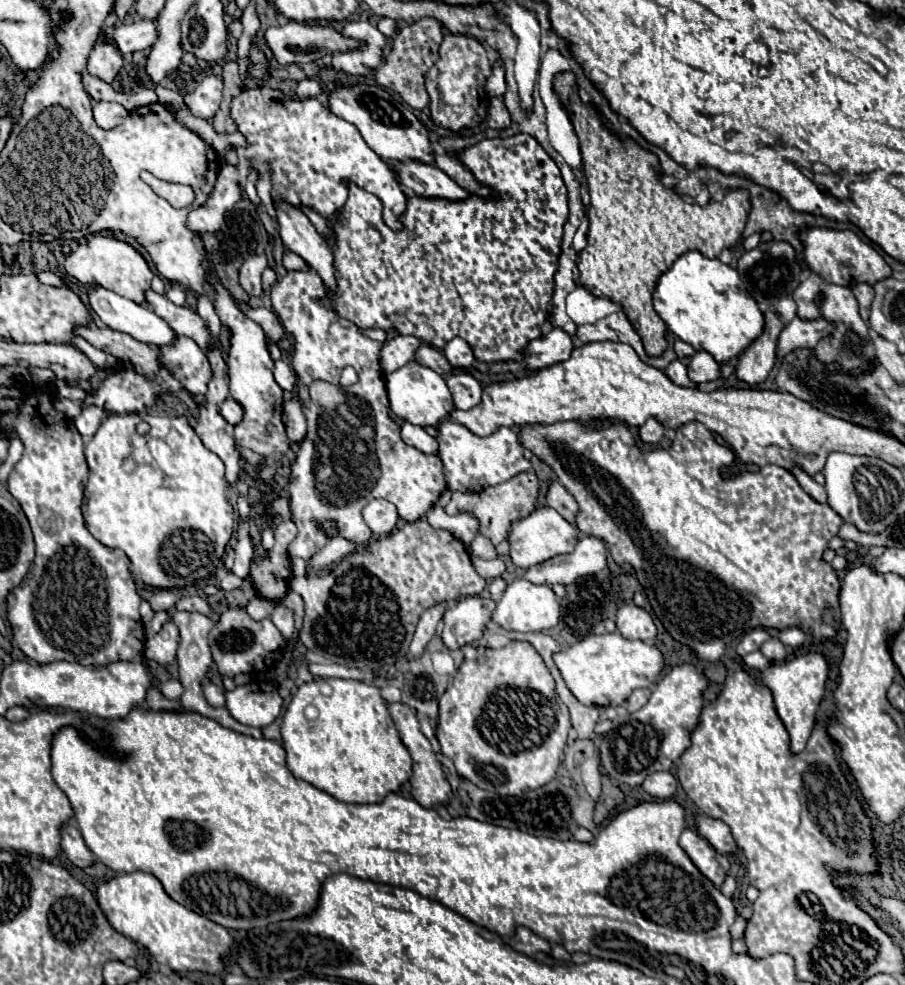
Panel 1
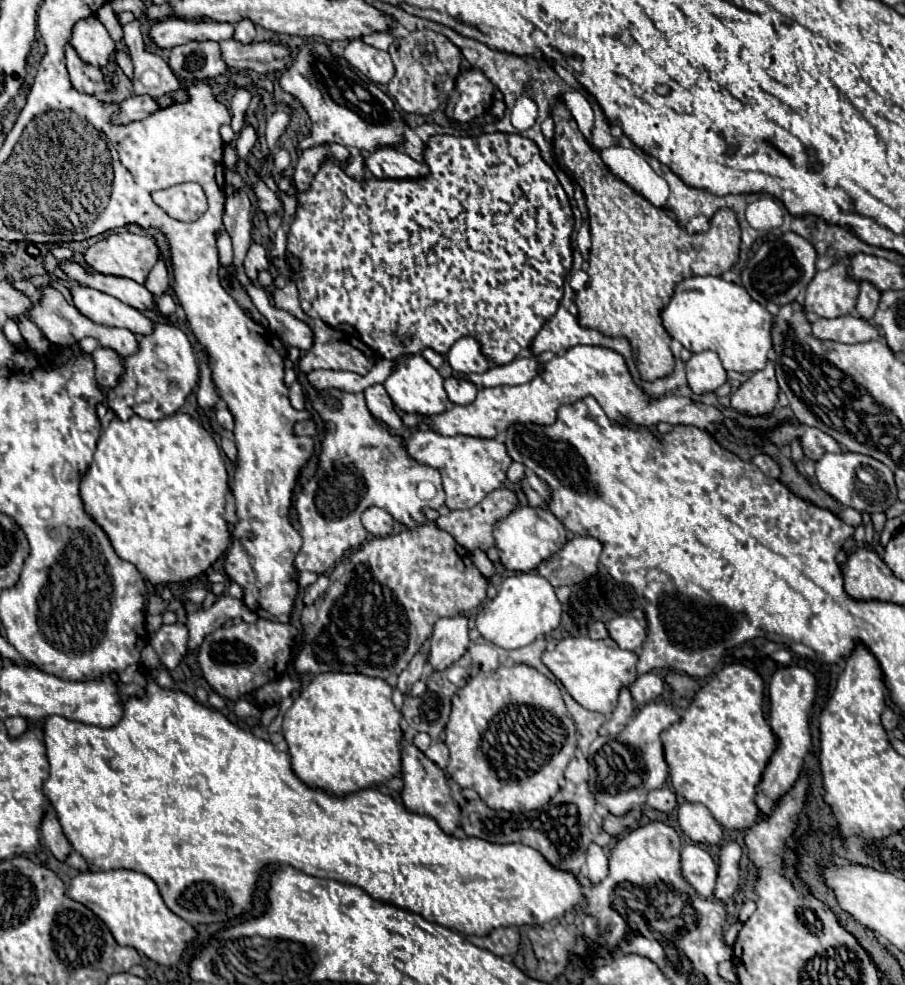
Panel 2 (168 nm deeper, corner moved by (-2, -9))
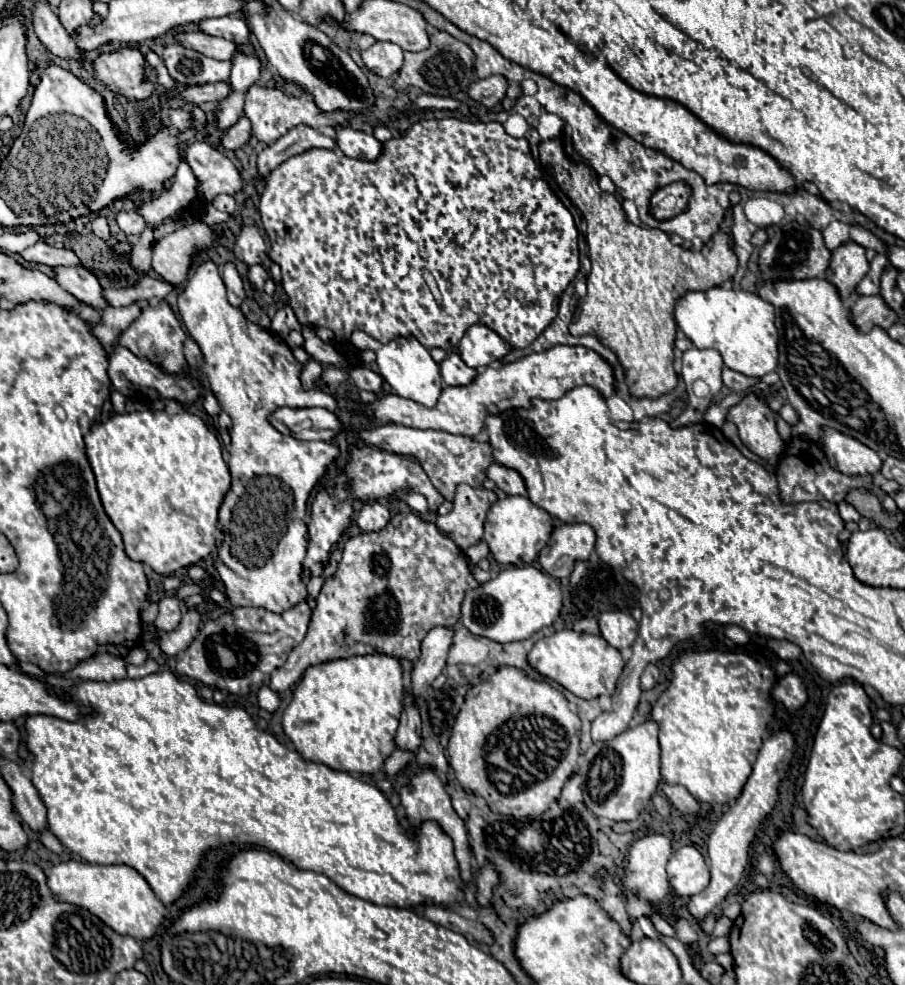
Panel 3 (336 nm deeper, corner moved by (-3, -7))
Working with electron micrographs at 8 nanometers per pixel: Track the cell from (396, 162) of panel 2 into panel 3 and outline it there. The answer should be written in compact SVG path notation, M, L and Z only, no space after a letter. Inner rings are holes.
M353 127L339 129L335 135L335 143L337 143L337 149L341 149L347 157L359 157L367 161L373 161L375 157L379 157L381 143L371 133L365 133Z

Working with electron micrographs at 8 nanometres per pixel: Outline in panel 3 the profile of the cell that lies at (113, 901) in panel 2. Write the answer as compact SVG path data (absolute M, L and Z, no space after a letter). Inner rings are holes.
M63 861L51 867L51 873L47 875L47 885L57 901L89 909L117 933L131 935L139 941L153 937L157 927L167 917L165 905L151 893L147 881L127 865L93 865L87 861Z

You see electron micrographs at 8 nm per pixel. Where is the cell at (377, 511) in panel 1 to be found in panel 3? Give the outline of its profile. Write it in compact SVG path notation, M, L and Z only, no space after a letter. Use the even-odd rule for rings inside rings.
M369 501L363 505L363 509L357 513L357 527L361 531L379 531L387 525L387 521L391 519L391 513L385 505L381 505L379 501Z

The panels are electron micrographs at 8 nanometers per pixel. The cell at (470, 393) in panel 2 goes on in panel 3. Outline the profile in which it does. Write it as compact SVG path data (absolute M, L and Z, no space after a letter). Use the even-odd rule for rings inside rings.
M449 353L441 361L439 369L441 369L441 377L443 377L445 385L453 385L453 387L455 385L467 385L477 375L477 371L473 367L465 365L465 361L461 359L459 353Z

